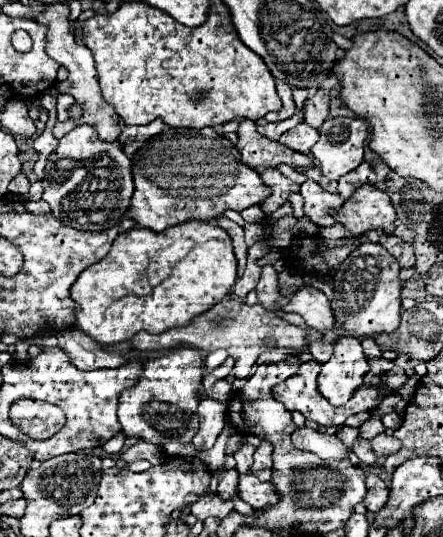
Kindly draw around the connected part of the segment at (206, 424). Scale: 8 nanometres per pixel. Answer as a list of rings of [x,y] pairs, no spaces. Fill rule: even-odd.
[[[205,398],[199,402],[197,412],[199,412],[201,428],[193,438],[193,446],[195,450],[201,452],[201,450],[209,450],[215,444],[221,430],[227,426],[227,406],[213,398]]]

